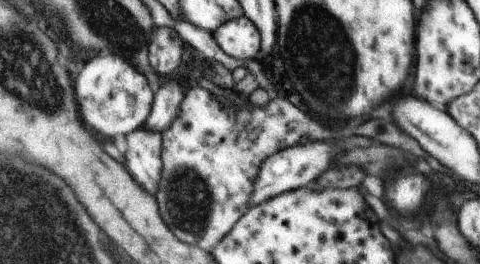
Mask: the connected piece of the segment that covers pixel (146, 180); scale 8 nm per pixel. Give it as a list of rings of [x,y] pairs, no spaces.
[[[141,128],[129,134],[125,140],[125,162],[129,166],[129,172],[133,174],[133,178],[137,178],[137,182],[141,182],[141,186],[145,186],[145,190],[157,194],[165,172],[165,134]]]

